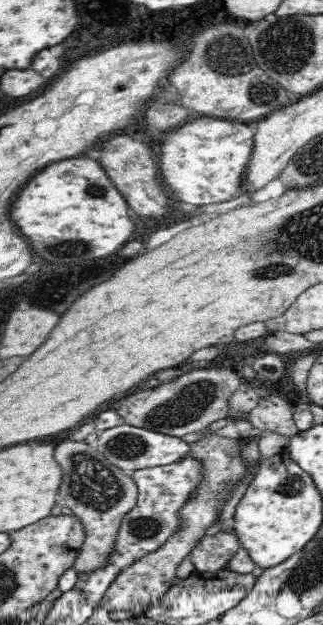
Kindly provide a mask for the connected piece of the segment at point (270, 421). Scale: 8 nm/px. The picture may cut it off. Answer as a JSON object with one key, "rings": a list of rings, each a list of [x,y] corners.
{"rings":[[[274,393],[259,400],[257,407],[250,411],[248,421],[259,430],[287,437],[300,433],[293,419],[292,405]]]}

